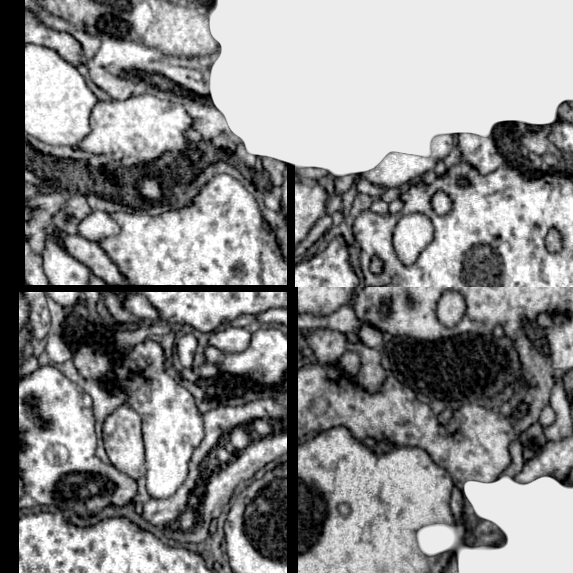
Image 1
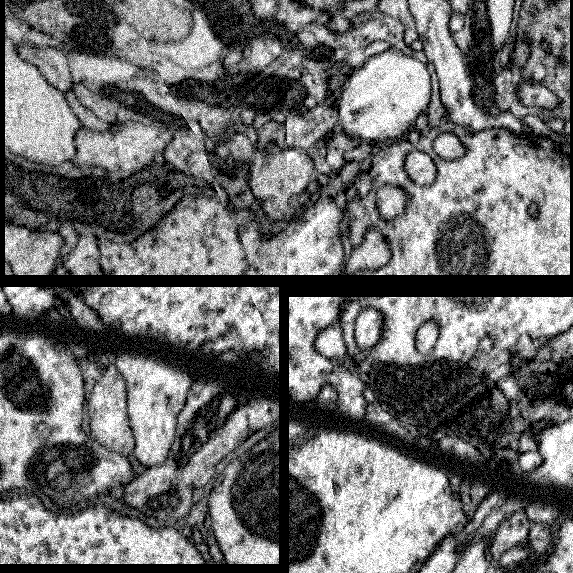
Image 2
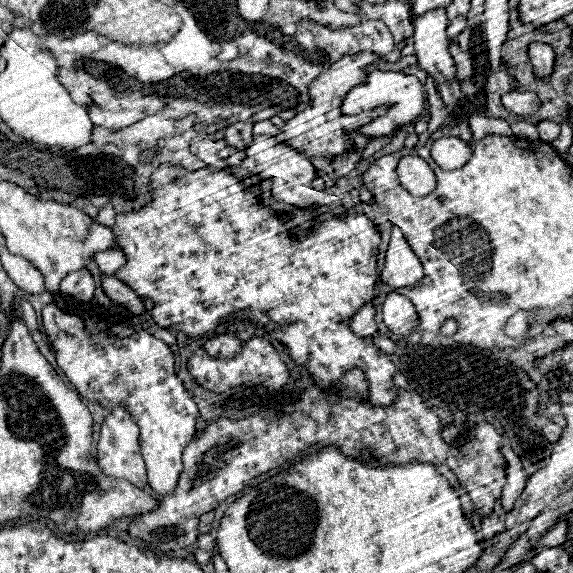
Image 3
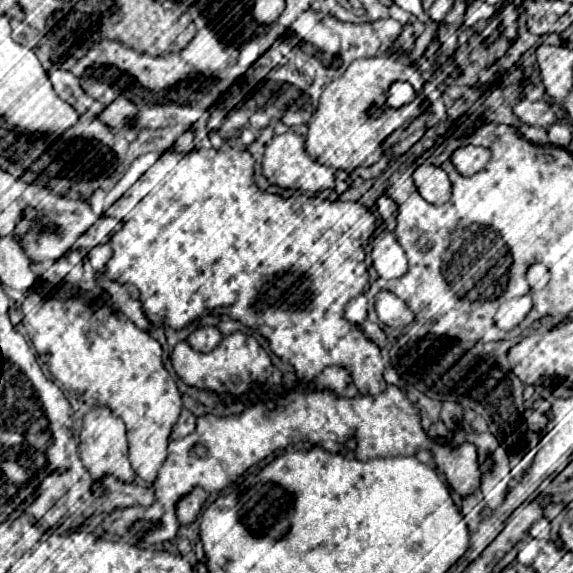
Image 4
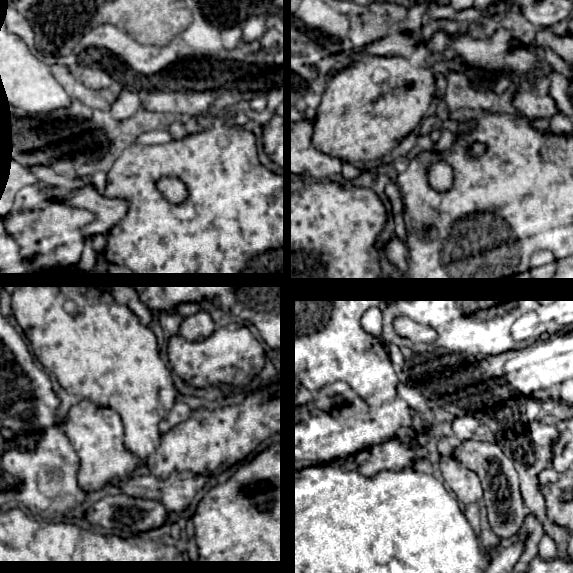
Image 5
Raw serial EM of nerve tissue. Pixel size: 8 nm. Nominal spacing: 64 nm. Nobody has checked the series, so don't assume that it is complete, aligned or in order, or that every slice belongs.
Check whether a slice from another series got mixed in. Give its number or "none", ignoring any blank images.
none

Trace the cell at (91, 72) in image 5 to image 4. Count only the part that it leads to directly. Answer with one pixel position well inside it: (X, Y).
(97, 91)

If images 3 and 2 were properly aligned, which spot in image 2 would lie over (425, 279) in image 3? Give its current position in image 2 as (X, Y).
(397, 262)

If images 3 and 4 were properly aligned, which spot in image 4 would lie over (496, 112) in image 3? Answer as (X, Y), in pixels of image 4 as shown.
(511, 120)

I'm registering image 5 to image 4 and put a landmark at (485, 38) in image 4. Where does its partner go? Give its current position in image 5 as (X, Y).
(489, 29)

